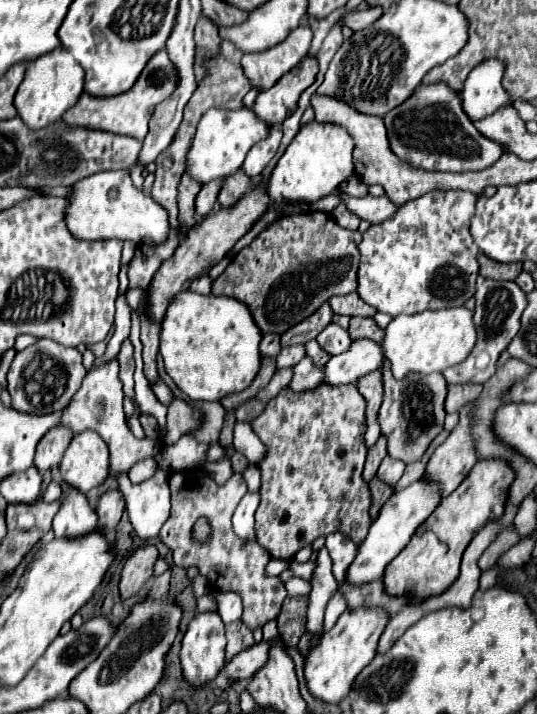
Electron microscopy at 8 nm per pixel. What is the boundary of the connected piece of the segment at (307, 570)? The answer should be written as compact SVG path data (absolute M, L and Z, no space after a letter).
M296 559L290 561L290 571L294 575L300 575L304 579L310 579L312 577L312 571L314 571L314 561L308 561L308 563L298 563Z

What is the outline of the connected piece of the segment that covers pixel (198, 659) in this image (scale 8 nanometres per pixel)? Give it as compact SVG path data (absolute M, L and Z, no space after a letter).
M206 611L206 613L198 613L182 639L182 651L180 651L180 661L182 661L182 671L188 683L200 687L206 681L214 679L218 675L218 671L224 665L224 647L226 647L226 635L224 635L224 621L218 615L218 611Z

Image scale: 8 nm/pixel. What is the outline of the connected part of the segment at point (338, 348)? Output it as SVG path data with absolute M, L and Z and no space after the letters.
M330 323L320 335L318 335L318 343L330 353L330 355L338 355L344 353L350 347L350 335L346 329L342 329L338 323Z

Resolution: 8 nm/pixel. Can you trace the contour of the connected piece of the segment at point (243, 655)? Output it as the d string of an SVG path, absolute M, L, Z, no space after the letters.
M262 641L258 645L252 645L250 649L240 651L238 655L232 657L232 661L228 661L224 665L224 675L226 677L238 677L238 679L250 679L258 667L262 667L266 663L268 657L268 645Z

